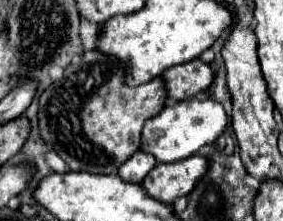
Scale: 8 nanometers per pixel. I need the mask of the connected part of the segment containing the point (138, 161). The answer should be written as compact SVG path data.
M137 150L121 168L119 168L119 176L127 182L135 182L141 184L143 178L157 166L157 160L153 160L153 156L149 156L149 152L141 152Z

